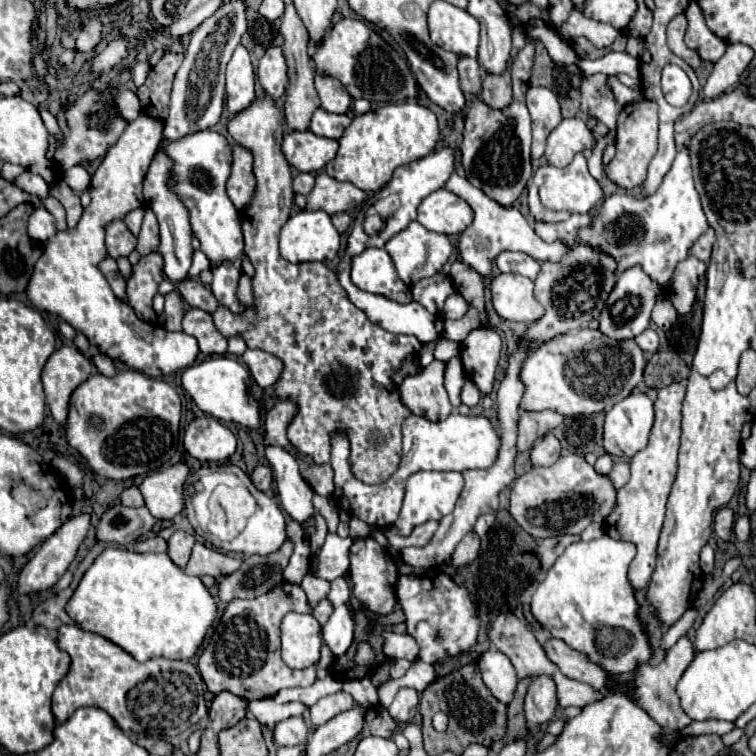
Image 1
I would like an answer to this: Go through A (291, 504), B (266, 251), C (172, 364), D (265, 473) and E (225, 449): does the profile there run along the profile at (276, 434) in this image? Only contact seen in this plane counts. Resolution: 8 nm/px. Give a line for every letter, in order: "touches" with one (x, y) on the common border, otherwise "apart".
A: touches (282, 449)
B: touches (290, 422)
C: apart
D: apart
E: apart

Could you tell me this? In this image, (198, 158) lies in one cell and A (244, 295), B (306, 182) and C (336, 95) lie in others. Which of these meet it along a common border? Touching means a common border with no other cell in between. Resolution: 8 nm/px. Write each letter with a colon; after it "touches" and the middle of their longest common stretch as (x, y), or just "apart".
A: touches (236, 291)
B: apart
C: apart

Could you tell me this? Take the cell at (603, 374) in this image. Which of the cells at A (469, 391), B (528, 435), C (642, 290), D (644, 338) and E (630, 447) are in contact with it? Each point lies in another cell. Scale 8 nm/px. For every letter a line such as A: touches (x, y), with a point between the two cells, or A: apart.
A: apart
B: touches (544, 409)
C: touches (611, 337)
D: touches (640, 347)
E: touches (622, 398)

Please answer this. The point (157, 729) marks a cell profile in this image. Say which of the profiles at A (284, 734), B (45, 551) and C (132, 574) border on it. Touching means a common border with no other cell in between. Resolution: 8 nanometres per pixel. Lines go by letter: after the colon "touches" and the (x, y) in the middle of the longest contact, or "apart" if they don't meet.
A: apart
B: apart
C: touches (125, 649)

